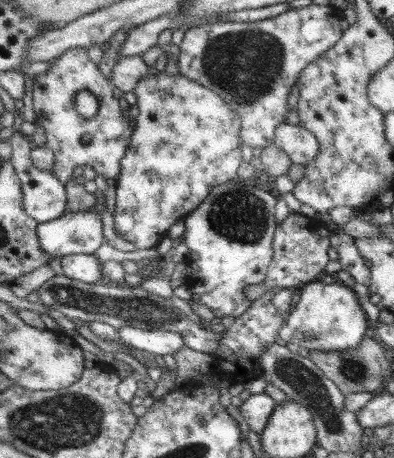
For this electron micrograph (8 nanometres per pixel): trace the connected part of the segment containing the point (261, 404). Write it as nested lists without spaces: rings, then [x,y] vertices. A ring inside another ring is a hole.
[[[266,393],[252,394],[234,414],[240,418],[244,428],[251,428],[261,438],[261,431],[275,407],[275,400]]]

